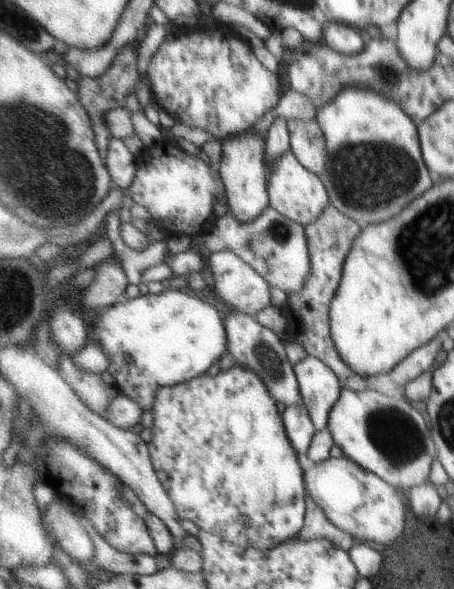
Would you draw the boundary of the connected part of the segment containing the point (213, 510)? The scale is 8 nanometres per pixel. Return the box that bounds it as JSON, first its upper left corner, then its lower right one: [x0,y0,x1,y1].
[147,362,307,552]

